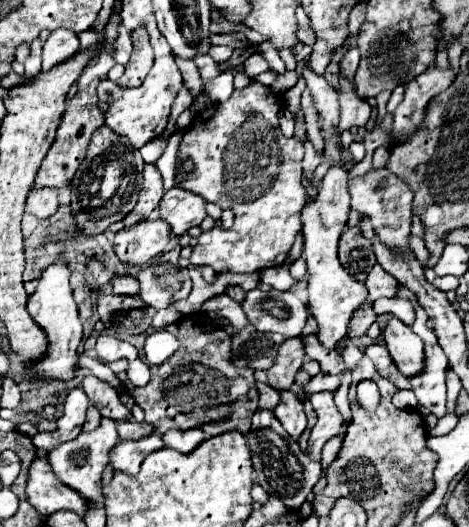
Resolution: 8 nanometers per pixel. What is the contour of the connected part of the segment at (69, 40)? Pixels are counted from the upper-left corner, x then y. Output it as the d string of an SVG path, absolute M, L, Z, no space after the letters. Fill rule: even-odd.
M56 30L48 36L44 42L44 52L42 52L42 72L48 72L60 62L70 60L80 50L78 46L78 36L70 30Z

